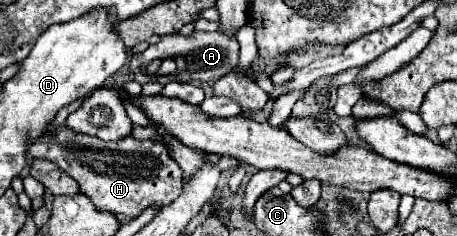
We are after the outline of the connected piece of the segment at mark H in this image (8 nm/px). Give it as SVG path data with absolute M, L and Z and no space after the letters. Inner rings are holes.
M51 125L45 131L45 137L31 145L31 157L49 159L59 165L69 177L73 177L81 193L85 193L99 211L123 213L127 217L137 217L147 205L169 205L181 193L181 169L171 159L169 149L159 141L139 141L135 137L125 137L119 141L101 141L91 135L85 139L79 133L67 131L61 127L57 135L49 135Z

